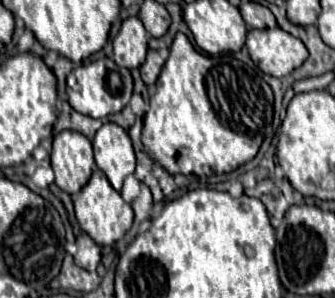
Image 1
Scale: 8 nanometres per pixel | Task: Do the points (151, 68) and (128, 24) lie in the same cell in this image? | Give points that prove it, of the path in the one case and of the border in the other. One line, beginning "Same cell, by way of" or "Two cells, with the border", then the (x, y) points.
Two cells, with the border (139, 68), (142, 66), (142, 63), (144, 63), (144, 61), (146, 60), (147, 52), (149, 51), (149, 48), (151, 46)

